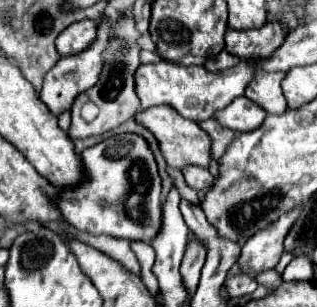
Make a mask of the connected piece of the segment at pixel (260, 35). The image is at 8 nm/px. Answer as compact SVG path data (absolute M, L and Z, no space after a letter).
M267 21L263 27L247 31L227 29L225 49L241 59L265 59L283 45L285 35L287 31L283 31L281 23L277 21Z

